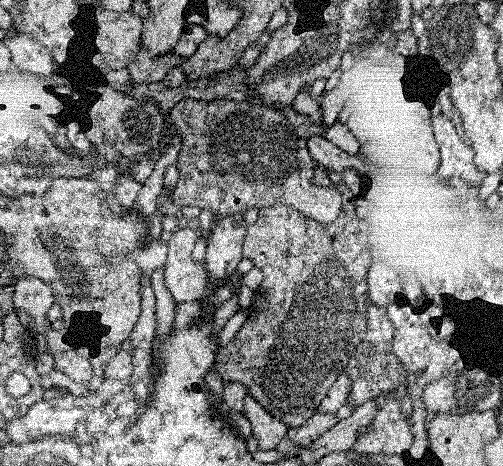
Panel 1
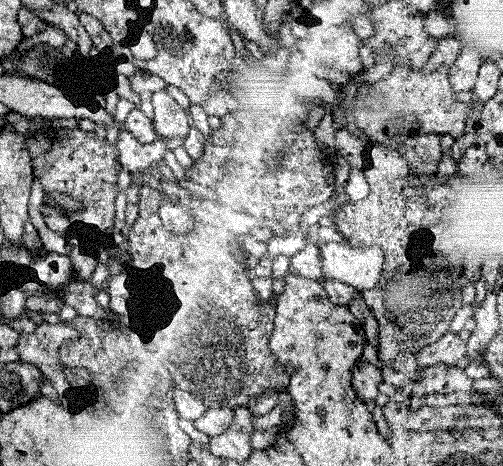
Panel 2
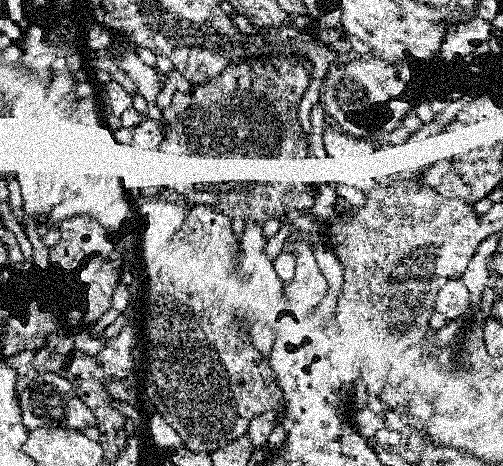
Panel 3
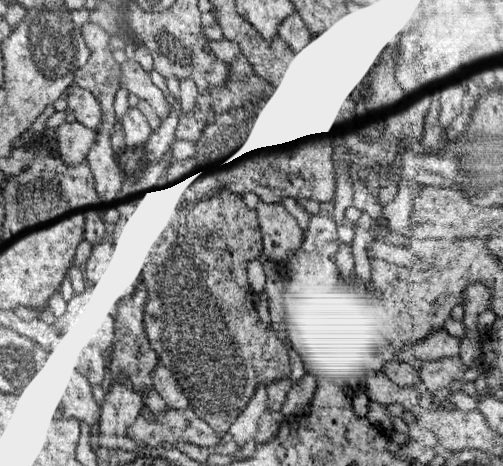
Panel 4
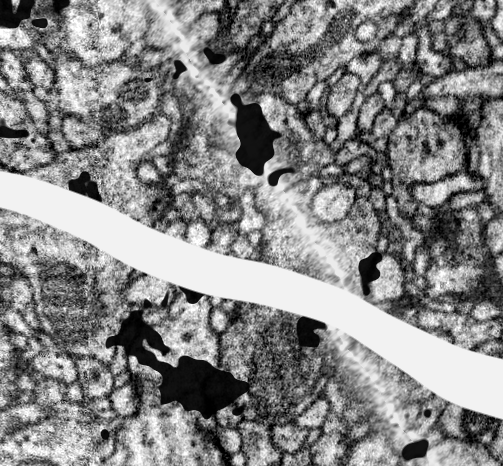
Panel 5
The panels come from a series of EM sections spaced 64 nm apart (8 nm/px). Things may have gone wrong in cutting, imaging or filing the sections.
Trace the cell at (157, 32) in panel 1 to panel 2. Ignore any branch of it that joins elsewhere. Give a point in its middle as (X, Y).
(343, 55)

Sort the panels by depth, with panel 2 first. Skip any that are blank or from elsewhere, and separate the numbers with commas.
2, 5, 3, 1, 4

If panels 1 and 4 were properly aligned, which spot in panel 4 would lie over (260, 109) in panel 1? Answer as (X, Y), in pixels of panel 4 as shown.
(232, 115)

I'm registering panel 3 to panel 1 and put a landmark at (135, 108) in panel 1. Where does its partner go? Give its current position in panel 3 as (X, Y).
(349, 80)

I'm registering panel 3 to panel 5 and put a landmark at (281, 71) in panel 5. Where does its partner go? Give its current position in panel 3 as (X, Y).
(209, 44)

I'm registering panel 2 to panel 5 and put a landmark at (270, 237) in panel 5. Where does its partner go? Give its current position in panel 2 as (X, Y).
(236, 256)

